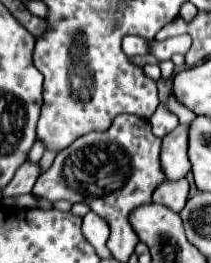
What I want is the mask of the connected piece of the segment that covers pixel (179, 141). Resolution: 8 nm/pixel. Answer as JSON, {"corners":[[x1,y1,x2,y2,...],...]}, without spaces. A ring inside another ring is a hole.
{"corners":[[179,125,163,139,161,171,167,181,179,181,191,169,187,159,187,125]]}

